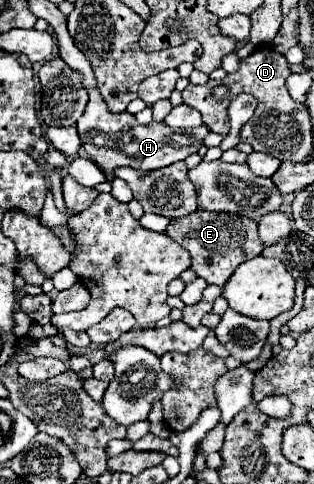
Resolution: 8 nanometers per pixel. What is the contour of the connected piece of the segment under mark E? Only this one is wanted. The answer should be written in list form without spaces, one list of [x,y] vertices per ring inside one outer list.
[[[194,211],[192,215],[186,215],[184,219],[170,221],[166,235],[174,239],[178,245],[182,245],[190,257],[194,273],[202,277],[210,285],[224,287],[224,283],[230,279],[230,275],[236,271],[236,267],[262,253],[262,243],[258,239],[256,223],[248,217],[232,215],[232,213],[208,213],[208,211]]]

